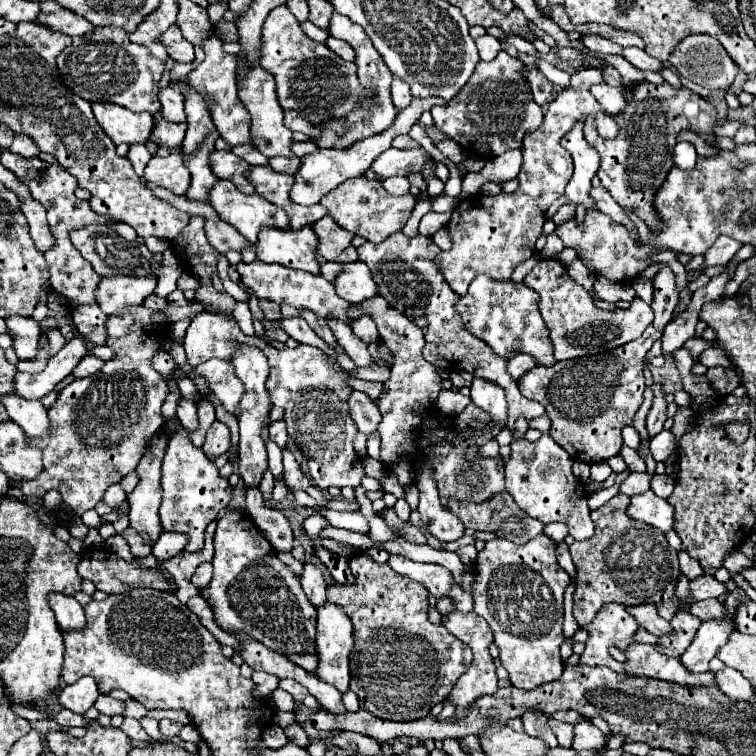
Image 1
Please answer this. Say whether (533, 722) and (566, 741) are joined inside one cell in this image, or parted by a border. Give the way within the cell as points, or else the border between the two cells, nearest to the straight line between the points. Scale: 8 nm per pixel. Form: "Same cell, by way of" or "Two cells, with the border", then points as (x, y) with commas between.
Two cells, with the border (551, 716), (549, 724), (552, 728), (552, 731), (554, 732), (554, 735), (557, 737), (558, 746)

